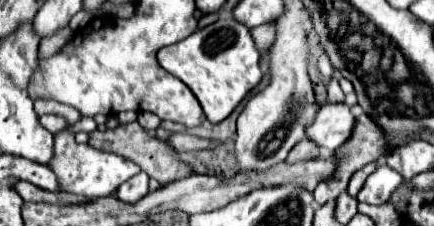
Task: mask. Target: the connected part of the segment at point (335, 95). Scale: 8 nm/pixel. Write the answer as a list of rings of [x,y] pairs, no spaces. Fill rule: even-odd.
[[[333,67],[333,77],[331,77],[331,81],[329,81],[329,99],[331,101],[343,101],[345,99],[345,95],[343,95],[343,91],[341,91],[341,87],[339,87],[339,79],[341,79],[341,73]]]

